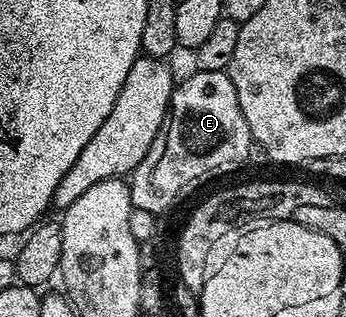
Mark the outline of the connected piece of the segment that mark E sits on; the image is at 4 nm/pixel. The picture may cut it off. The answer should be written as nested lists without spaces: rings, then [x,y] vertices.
[[[198,71],[193,78],[178,83],[173,89],[167,118],[163,134],[151,142],[147,158],[139,162],[128,181],[134,208],[154,214],[167,211],[184,188],[191,187],[208,172],[217,172],[228,164],[247,159],[249,148],[254,147],[228,71]]]

